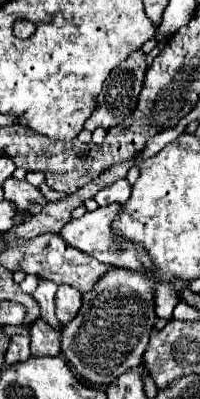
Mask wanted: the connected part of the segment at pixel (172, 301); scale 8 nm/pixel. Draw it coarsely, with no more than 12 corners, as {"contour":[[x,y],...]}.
{"contour":[[155,287],[157,317],[171,321],[177,305],[171,287]]}

